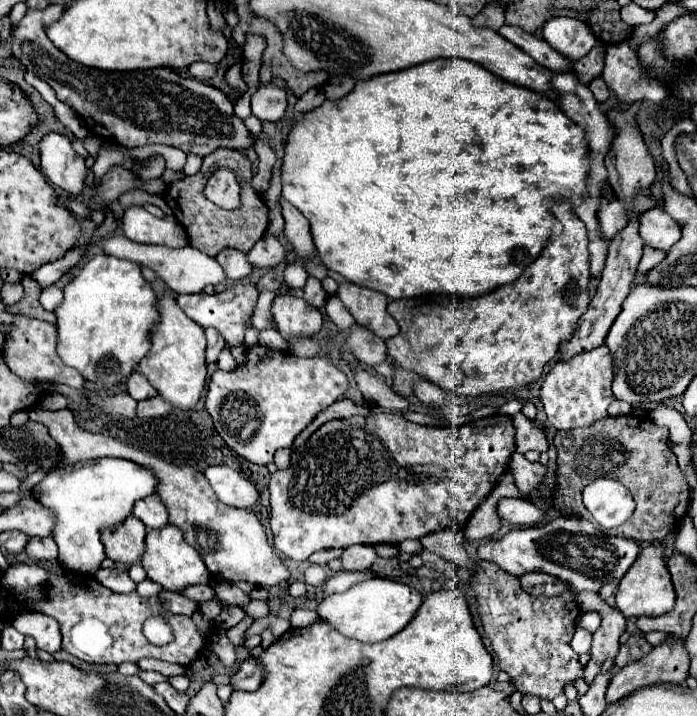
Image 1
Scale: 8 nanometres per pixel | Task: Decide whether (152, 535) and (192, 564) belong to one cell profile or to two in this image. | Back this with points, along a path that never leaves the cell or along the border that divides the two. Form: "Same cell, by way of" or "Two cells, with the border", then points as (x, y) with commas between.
Same cell, by way of (180, 558), (191, 560)

